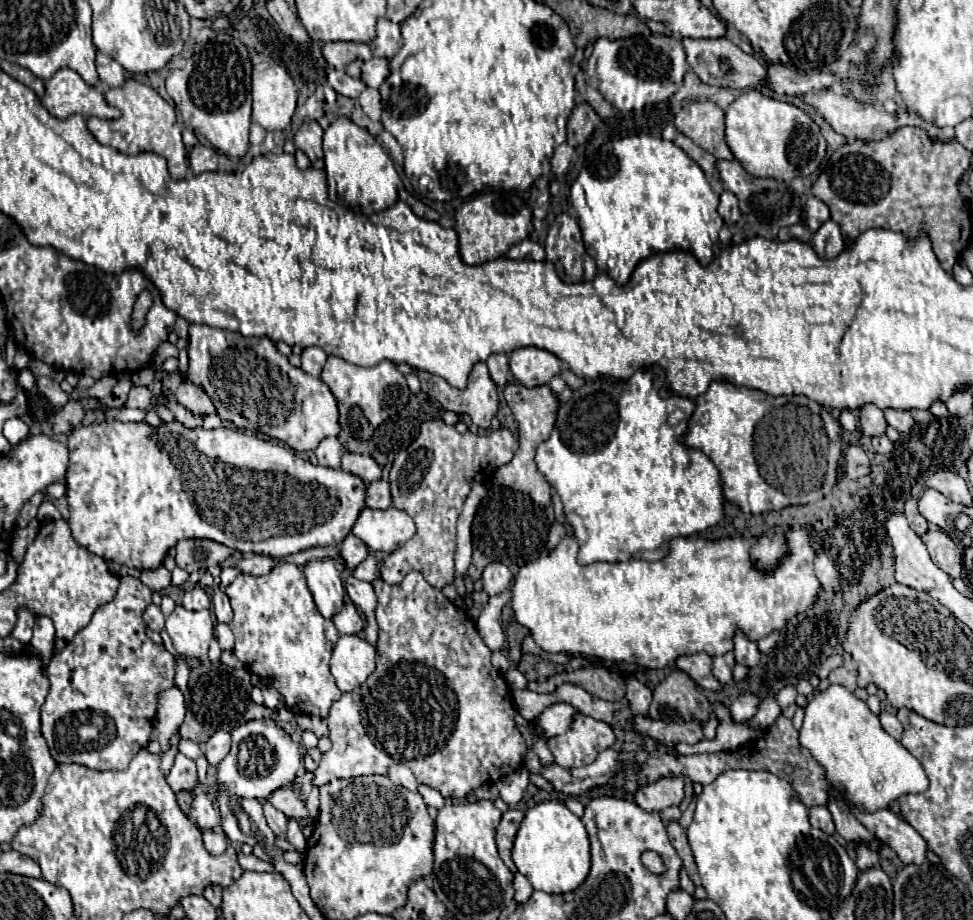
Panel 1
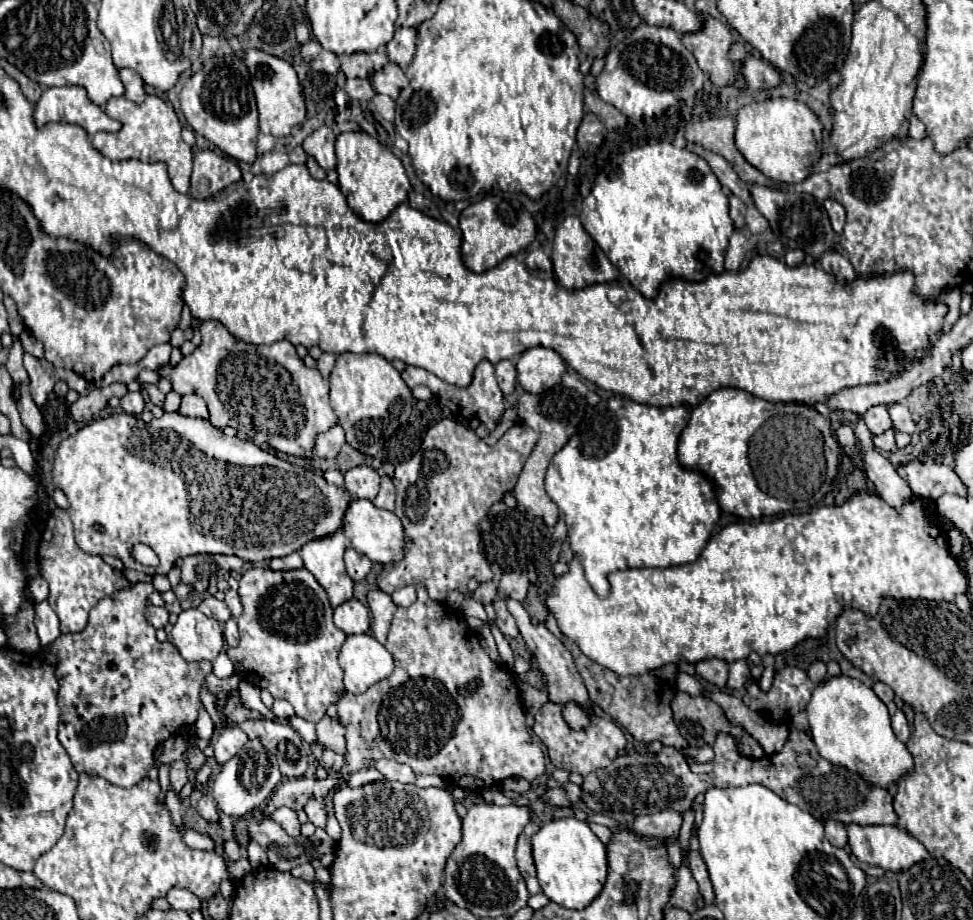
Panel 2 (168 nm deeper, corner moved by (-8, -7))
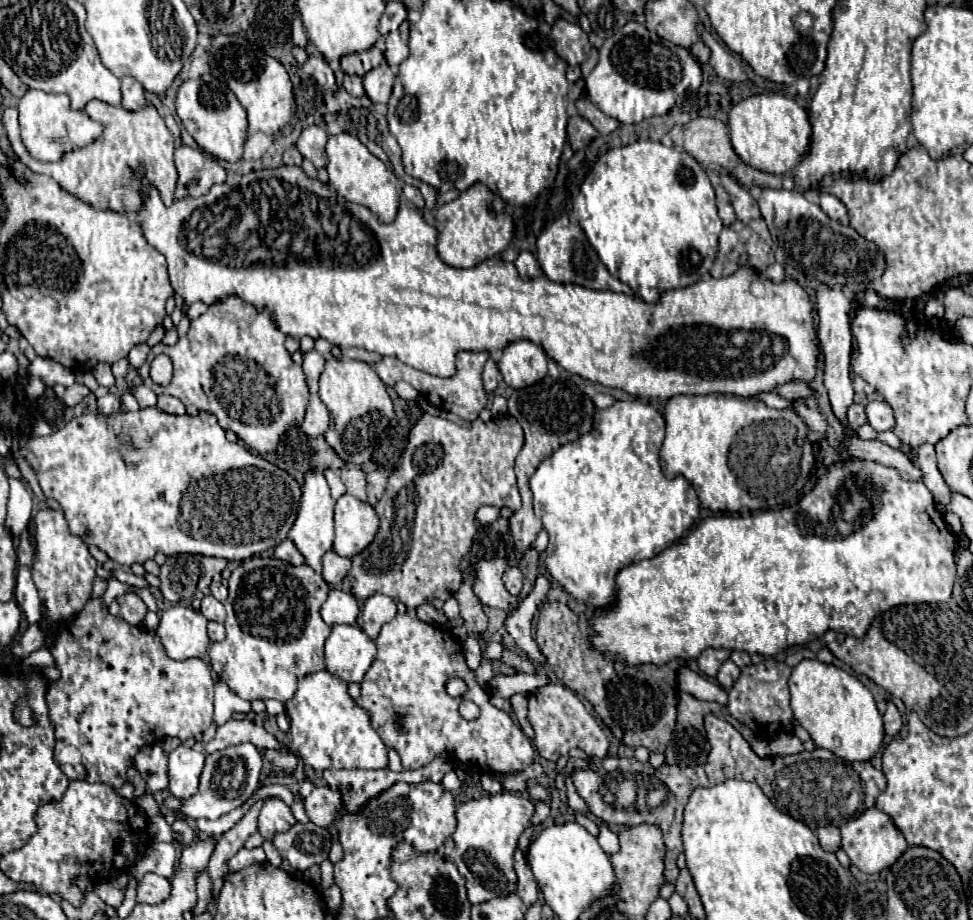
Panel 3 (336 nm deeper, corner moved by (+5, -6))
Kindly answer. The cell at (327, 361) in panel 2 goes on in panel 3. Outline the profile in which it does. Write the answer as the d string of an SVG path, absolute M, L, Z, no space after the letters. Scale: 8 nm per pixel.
M316 350L304 352L302 356L304 356L302 370L304 370L304 374L306 374L306 380L308 380L308 384L310 384L312 388L316 388L318 378L320 378L320 374L322 374L322 370L324 370L324 362L326 362L326 360L324 360L324 356L318 354Z

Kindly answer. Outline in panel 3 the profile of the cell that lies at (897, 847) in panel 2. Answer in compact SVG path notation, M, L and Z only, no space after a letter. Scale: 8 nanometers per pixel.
M876 806L872 810L866 810L856 820L846 822L840 828L840 832L842 832L842 850L848 854L850 862L866 874L876 874L876 872L892 866L900 858L900 854L904 854L904 850L908 848L904 834L896 828L892 818L886 812L878 810Z

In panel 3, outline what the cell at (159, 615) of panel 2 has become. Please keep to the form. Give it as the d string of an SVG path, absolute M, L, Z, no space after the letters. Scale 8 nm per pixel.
M126 592L122 596L116 598L116 602L120 604L120 616L128 622L128 624L138 624L144 620L148 608L142 602L142 598L136 592Z

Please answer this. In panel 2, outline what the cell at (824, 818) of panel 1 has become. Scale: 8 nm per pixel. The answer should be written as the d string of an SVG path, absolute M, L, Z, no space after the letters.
M833 819L825 821L825 837L829 839L829 843L833 843L835 847L845 847L847 843L847 831L843 823L837 823Z

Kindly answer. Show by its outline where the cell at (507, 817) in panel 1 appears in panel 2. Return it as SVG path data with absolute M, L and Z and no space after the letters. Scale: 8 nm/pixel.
M529 823L523 833L517 839L517 849L515 849L515 859L517 859L517 867L527 883L527 889L531 895L539 893L541 887L537 883L537 873L535 873L535 865L533 865L533 857L531 857L531 837L539 831L537 823Z

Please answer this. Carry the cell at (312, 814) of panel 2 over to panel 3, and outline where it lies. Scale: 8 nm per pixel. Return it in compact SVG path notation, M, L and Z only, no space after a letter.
M316 786L312 794L304 800L304 806L310 822L328 828L344 810L344 798L340 790L332 790L330 786Z

